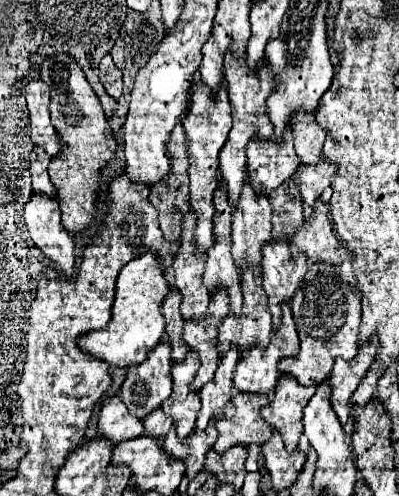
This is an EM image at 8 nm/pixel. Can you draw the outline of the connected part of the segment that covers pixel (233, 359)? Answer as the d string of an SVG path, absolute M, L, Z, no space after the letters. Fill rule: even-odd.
M232 344L230 350L222 356L216 376L200 390L202 410L198 414L196 428L206 428L210 418L230 419L234 416L235 409L231 404L232 394L234 394L232 372L234 372L238 360L240 360L240 350L236 344Z

